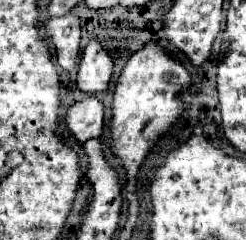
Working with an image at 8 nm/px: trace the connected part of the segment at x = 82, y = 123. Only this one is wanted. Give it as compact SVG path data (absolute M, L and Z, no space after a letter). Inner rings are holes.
M95 95L85 97L83 101L71 105L65 113L65 125L75 141L81 145L87 139L97 139L103 131L103 105Z

